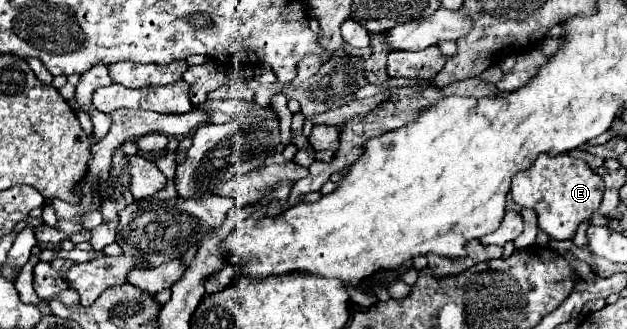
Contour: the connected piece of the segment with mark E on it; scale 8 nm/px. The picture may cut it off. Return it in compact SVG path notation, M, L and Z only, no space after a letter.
M539 155L537 161L513 177L511 197L521 207L531 207L537 213L539 229L545 231L551 239L573 239L577 225L591 217L593 211L601 205L605 183L593 173L583 159L573 159L565 155Z

